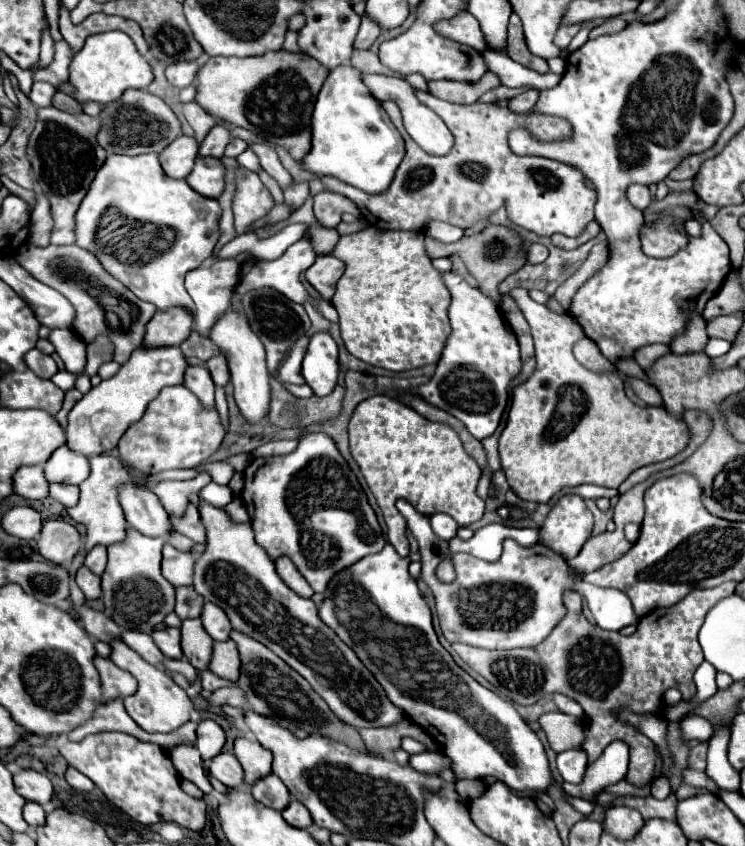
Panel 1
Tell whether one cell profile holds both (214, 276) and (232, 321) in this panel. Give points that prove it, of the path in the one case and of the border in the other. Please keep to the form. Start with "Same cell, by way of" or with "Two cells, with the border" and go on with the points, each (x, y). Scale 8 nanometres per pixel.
Two cells, with the border (209, 337), (211, 330), (213, 329), (213, 326), (217, 323), (217, 320), (220, 320), (225, 315), (225, 312), (228, 312), (231, 308)

